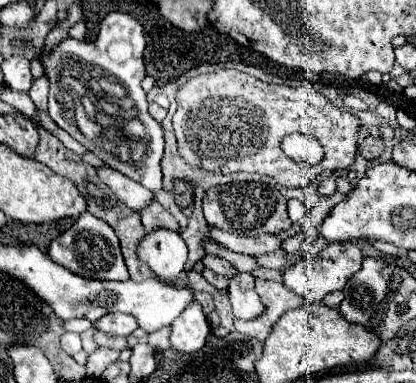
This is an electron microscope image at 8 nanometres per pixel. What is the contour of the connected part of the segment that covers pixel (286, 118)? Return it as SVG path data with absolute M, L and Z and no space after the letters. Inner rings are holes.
M221 70L189 80L177 94L177 112L173 114L179 152L191 166L221 174L259 172L287 188L313 182L325 168L349 168L357 154L359 126L355 114L333 106L313 88L273 86L237 70ZM291 132L307 132L321 142L325 148L321 164L297 164L283 154L281 140Z

